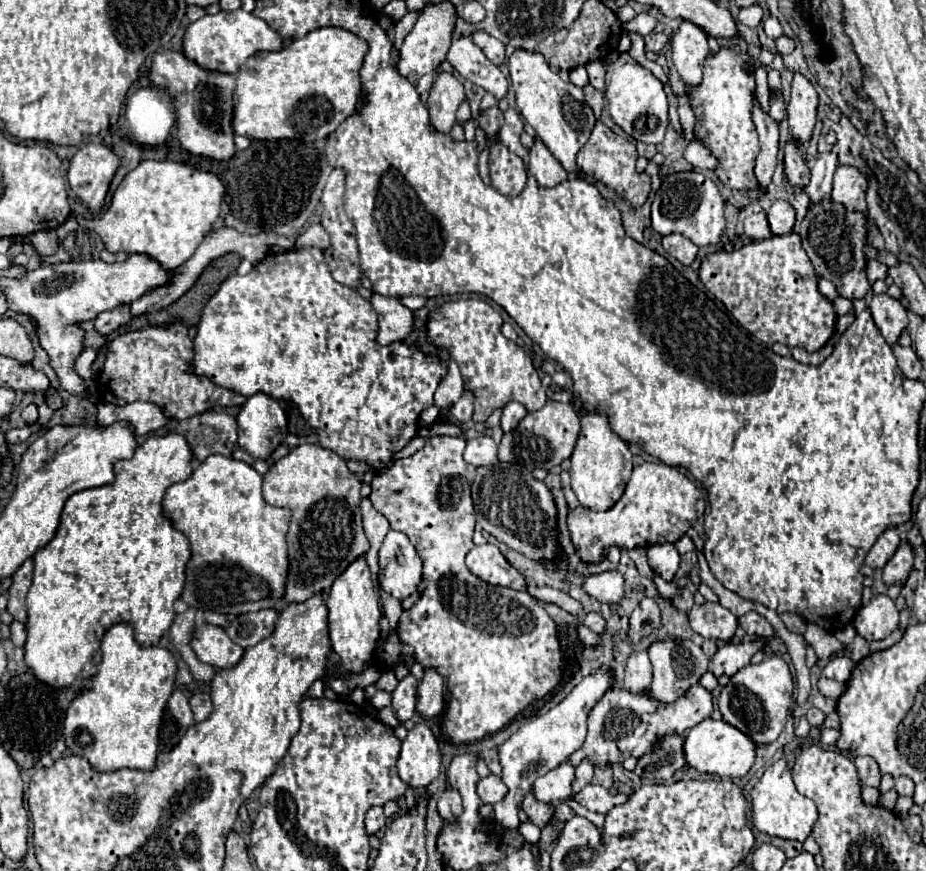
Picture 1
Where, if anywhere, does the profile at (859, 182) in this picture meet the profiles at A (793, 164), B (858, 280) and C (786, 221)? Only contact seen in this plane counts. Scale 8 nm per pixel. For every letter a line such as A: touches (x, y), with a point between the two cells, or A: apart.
A: apart
B: touches (846, 207)
C: apart

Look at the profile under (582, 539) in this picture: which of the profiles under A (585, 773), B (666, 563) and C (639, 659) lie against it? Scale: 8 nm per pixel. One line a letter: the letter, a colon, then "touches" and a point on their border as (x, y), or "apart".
A: apart
B: touches (660, 542)
C: apart

